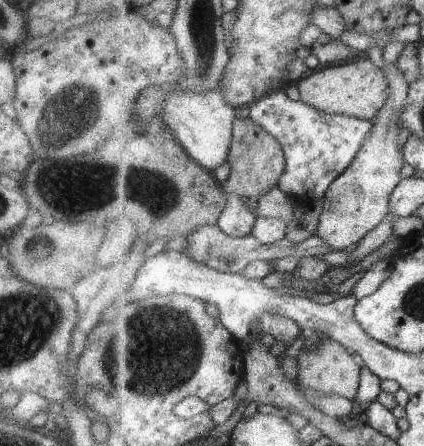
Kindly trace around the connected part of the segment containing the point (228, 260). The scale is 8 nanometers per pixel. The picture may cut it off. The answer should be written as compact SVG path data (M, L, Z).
M219 225L214 226L202 226L198 232L194 232L192 236L188 238L188 252L187 254L196 262L200 262L210 266L213 270L218 270L219 272L229 274L237 274L242 272L246 266L250 266L252 262L258 260L273 260L281 259L284 257L314 257L321 256L325 254L332 253L332 248L320 240L318 235L315 234L303 243L296 244L295 242L290 242L290 240L283 239L275 244L265 244L258 240L258 238L253 234L251 236L246 236L242 239L236 239L228 236Z

